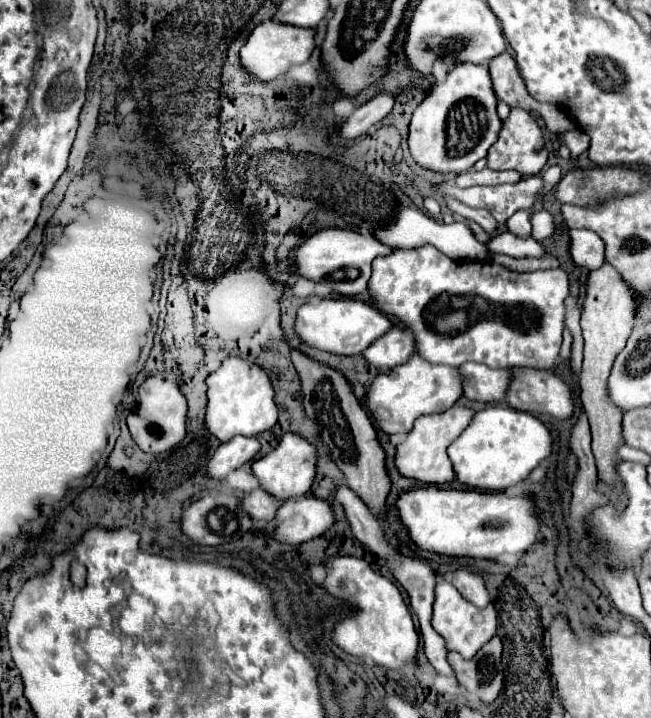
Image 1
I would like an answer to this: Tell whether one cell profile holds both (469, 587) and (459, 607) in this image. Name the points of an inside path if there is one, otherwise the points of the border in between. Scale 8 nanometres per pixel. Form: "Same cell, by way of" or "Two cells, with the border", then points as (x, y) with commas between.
Two cells, with the border (441, 578), (451, 583), (458, 590), (458, 593), (461, 593), (461, 596), (466, 598), (466, 601), (469, 601), (477, 608), (483, 609), (491, 604)

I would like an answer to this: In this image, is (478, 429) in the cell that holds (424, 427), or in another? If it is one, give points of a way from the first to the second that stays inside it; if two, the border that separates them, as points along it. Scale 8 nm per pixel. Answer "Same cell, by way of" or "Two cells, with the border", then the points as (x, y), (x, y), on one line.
Two cells, with the border (454, 481), (453, 465), (448, 457), (447, 448), (470, 424), (475, 412)

